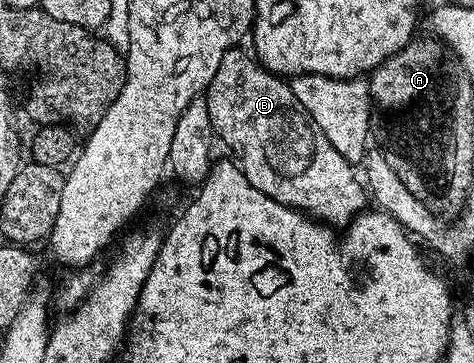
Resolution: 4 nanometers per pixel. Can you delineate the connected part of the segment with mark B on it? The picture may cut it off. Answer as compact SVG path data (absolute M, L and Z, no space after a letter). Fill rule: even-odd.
M232 48L227 50L225 56L221 56L221 64L217 64L217 72L213 72L213 80L207 85L205 97L214 137L216 139L219 137L220 140L235 153L233 158L237 163L240 172L245 176L245 180L249 180L249 184L253 184L253 188L257 188L257 192L261 192L266 198L272 198L273 200L280 202L290 210L297 210L300 214L306 214L312 219L318 220L320 223L326 224L332 228L346 227L351 219L356 217L356 215L366 207L363 205L366 203L368 204L369 202L368 195L363 192L361 186L354 180L352 163L347 162L345 156L341 156L341 152L337 152L337 148L333 148L333 144L329 144L327 138L316 133L312 123L299 107L298 100L293 96L290 85L285 84L284 79L280 77L280 75L272 74L270 70L264 70L248 51L247 54L243 51L243 48Z

